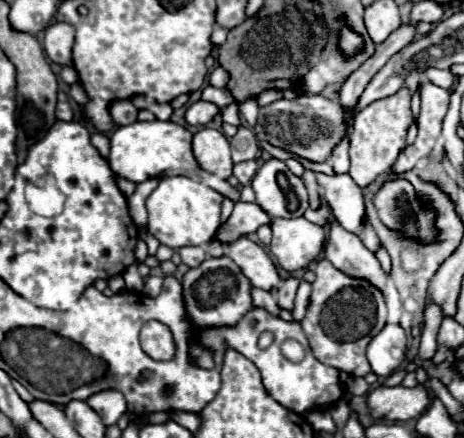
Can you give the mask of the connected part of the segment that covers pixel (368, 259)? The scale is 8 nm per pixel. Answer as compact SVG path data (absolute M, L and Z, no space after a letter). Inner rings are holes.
M331 223L329 241L323 255L333 263L335 269L343 271L349 277L365 279L381 293L385 293L387 273L379 265L377 257L365 249L365 245L361 245L361 239L357 235L341 229L339 223Z

